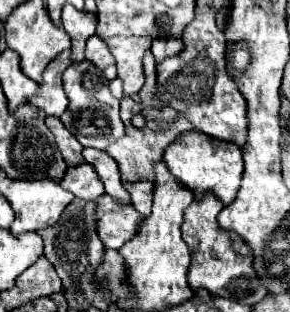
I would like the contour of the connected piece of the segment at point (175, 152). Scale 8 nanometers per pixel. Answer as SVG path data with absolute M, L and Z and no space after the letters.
M189 131L183 133L173 145L165 149L163 161L167 169L177 177L189 191L193 191L195 199L199 201L203 193L211 191L215 197L221 199L221 203L229 205L241 183L241 173L243 173L243 159L241 159L241 149L235 143L199 133L199 131Z

